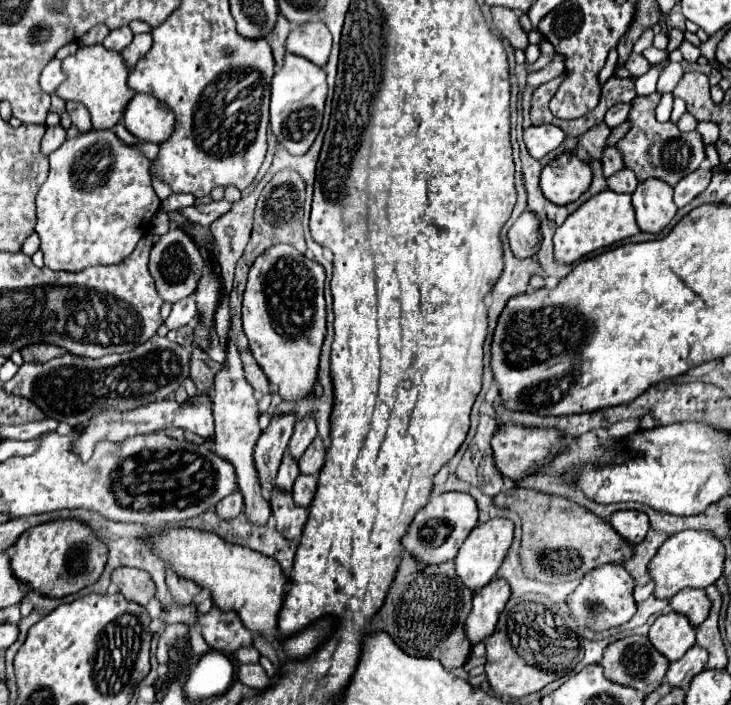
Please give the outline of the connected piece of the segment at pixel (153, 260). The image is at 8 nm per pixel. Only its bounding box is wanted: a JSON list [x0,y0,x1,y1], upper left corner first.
[149,226,203,302]

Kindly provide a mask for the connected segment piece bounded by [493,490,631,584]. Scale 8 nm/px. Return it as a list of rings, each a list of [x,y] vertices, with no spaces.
[[[505,490],[493,498],[493,504],[497,508],[515,510],[523,522],[519,560],[523,574],[531,580],[549,584],[569,582],[583,578],[595,566],[621,562],[631,556],[631,544],[621,538],[609,522],[565,498],[535,490]]]

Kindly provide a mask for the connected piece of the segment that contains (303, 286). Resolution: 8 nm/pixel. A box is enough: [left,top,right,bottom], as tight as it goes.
[243,244,327,402]

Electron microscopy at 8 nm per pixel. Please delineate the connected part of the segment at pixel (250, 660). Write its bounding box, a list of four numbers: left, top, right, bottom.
[235,648,261,664]

